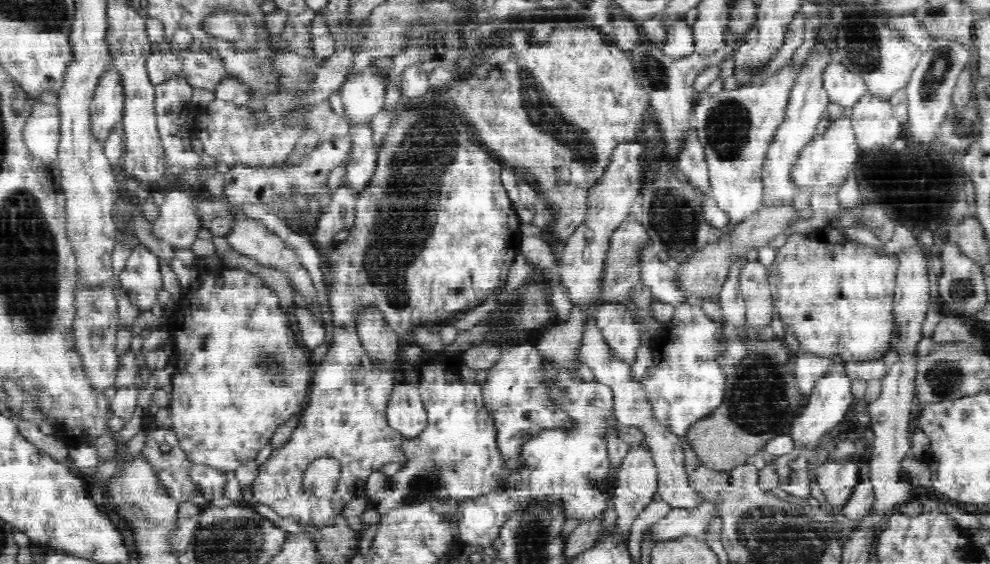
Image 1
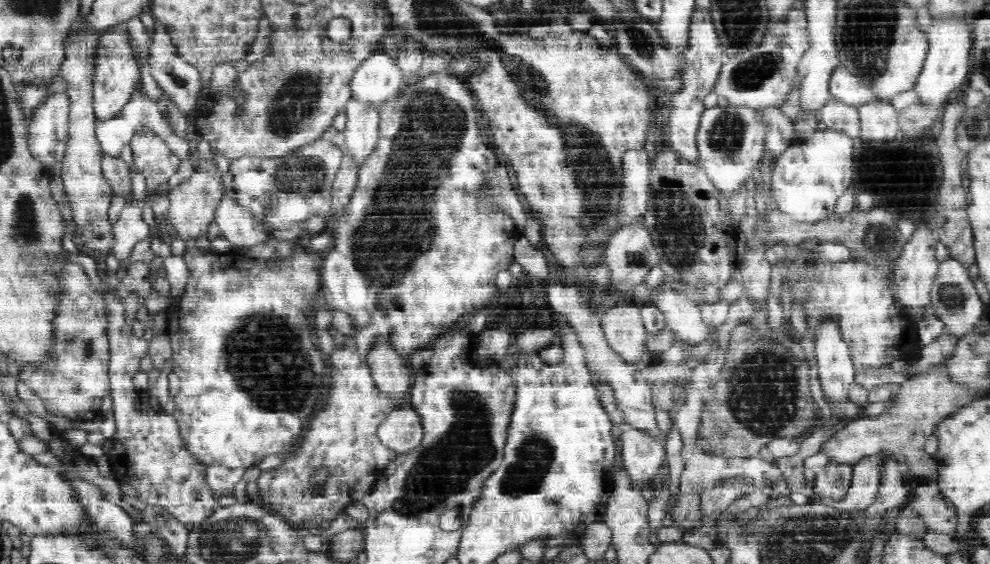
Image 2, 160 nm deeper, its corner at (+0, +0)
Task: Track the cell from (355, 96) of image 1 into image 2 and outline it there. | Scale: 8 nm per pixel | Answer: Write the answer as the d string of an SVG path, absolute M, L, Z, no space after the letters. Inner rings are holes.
M379 49L377 54L370 56L368 60L359 65L349 81L350 98L354 101L379 110L383 104L399 95L400 87L406 78L398 69L397 62L392 59L392 56L388 56L385 51Z

